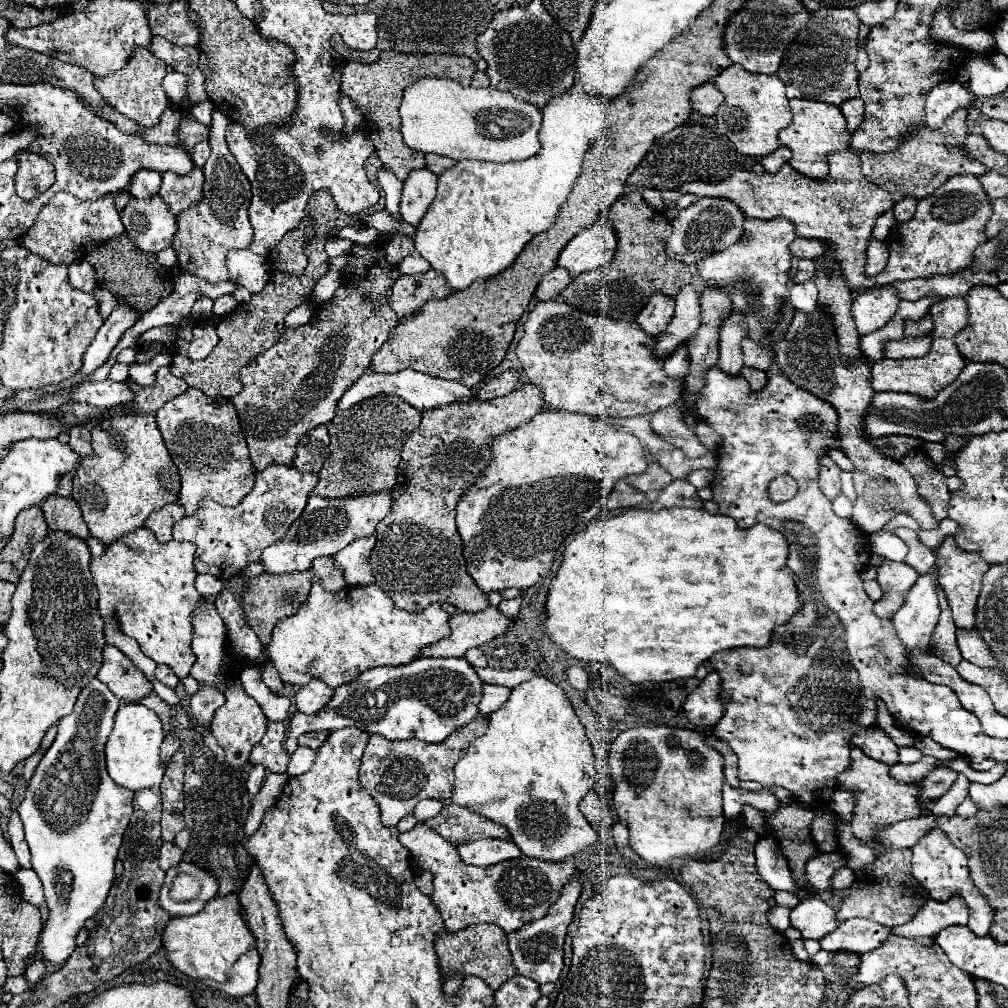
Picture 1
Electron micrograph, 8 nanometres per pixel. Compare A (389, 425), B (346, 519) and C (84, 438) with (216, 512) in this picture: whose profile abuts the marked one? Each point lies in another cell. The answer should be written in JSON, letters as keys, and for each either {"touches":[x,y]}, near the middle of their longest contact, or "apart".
{"A":{"touches":[315,485]},"B":{"touches":[286,530]},"C":"apart"}

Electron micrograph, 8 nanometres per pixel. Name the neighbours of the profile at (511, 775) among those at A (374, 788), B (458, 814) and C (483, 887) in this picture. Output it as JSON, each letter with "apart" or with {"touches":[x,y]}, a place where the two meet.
{"A":{"touches":[463,755]},"B":{"touches":[483,817]},"C":{"touches":[546,860]}}

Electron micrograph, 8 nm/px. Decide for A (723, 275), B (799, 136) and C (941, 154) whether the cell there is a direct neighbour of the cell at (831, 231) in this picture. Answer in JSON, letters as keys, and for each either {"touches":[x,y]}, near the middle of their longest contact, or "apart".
{"A":{"touches":[777,217]},"B":{"touches":[828,167]},"C":{"touches":[871,181]}}

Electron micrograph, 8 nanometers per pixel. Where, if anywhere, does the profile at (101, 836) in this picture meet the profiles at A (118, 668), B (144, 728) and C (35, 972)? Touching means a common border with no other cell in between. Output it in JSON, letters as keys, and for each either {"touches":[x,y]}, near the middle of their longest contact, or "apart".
{"A":{"touches":[109,689]},"B":{"touches":[105,757]},"C":{"touches":[45,960]}}

